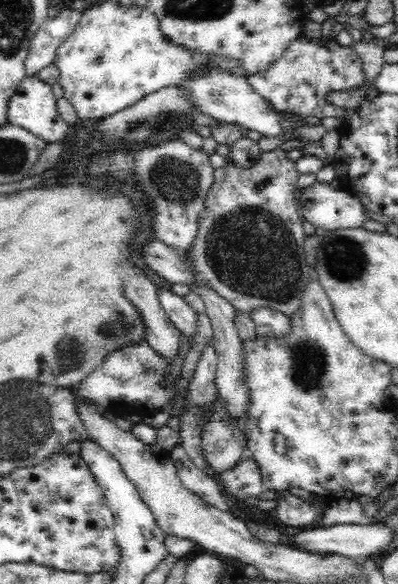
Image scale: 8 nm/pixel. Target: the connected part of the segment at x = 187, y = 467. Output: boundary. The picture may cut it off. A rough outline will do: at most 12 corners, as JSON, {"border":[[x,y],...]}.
{"border":[[183,445],[169,452],[185,488],[207,504],[229,513],[215,485],[187,454]]}

